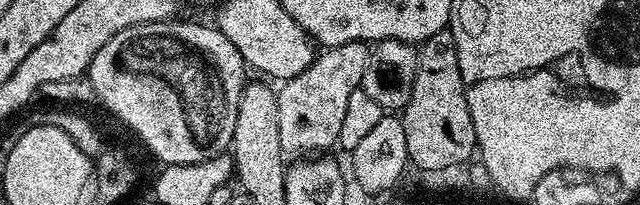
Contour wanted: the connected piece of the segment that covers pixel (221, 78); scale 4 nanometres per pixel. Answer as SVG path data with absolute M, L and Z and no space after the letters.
M181 19L160 20L119 30L119 34L95 54L87 73L94 97L102 100L106 110L114 112L165 166L207 162L232 145L241 91L247 83L244 58L216 26L209 25L208 28L205 24Z

